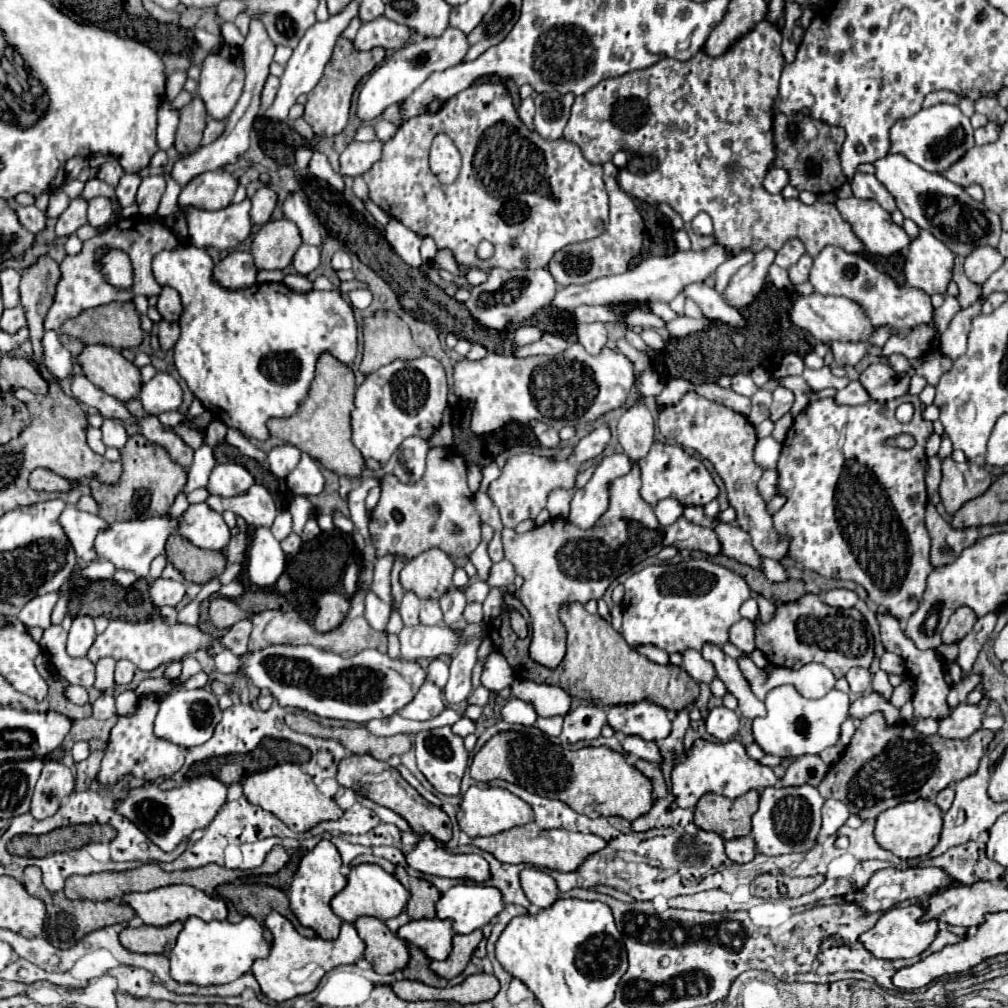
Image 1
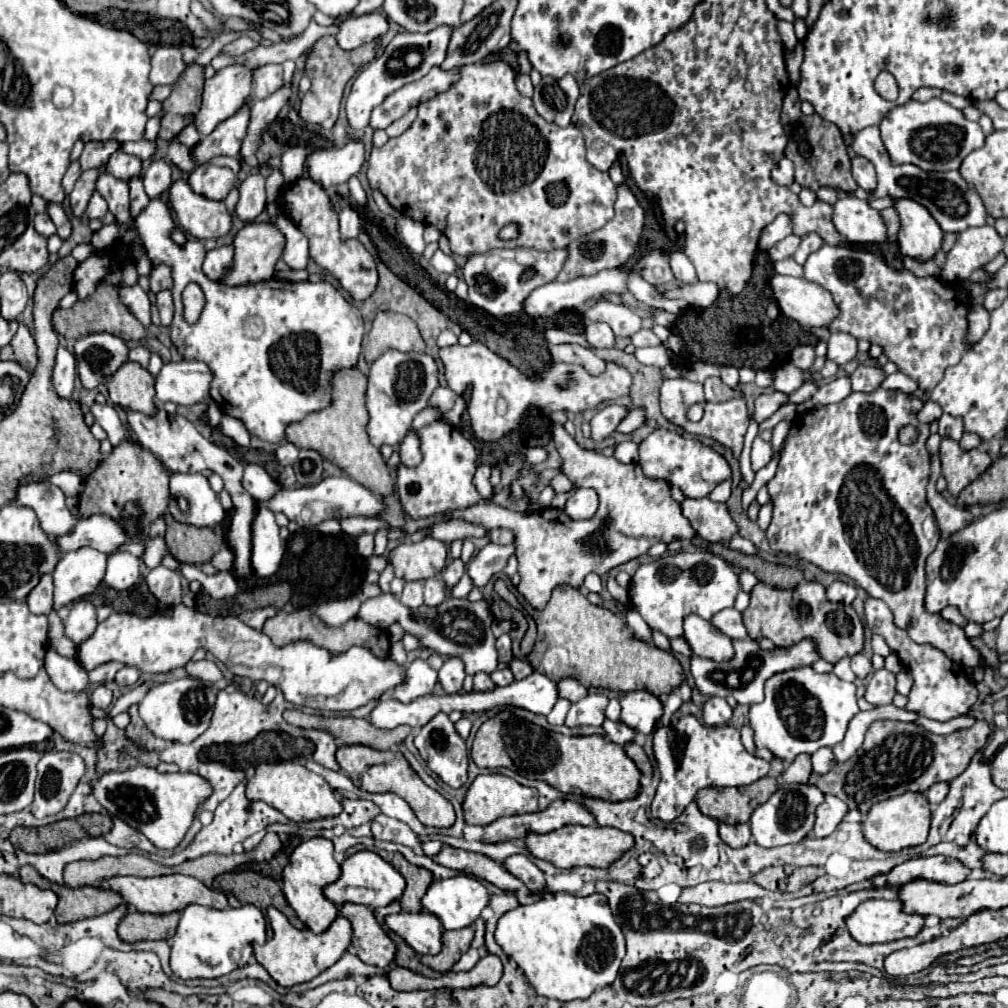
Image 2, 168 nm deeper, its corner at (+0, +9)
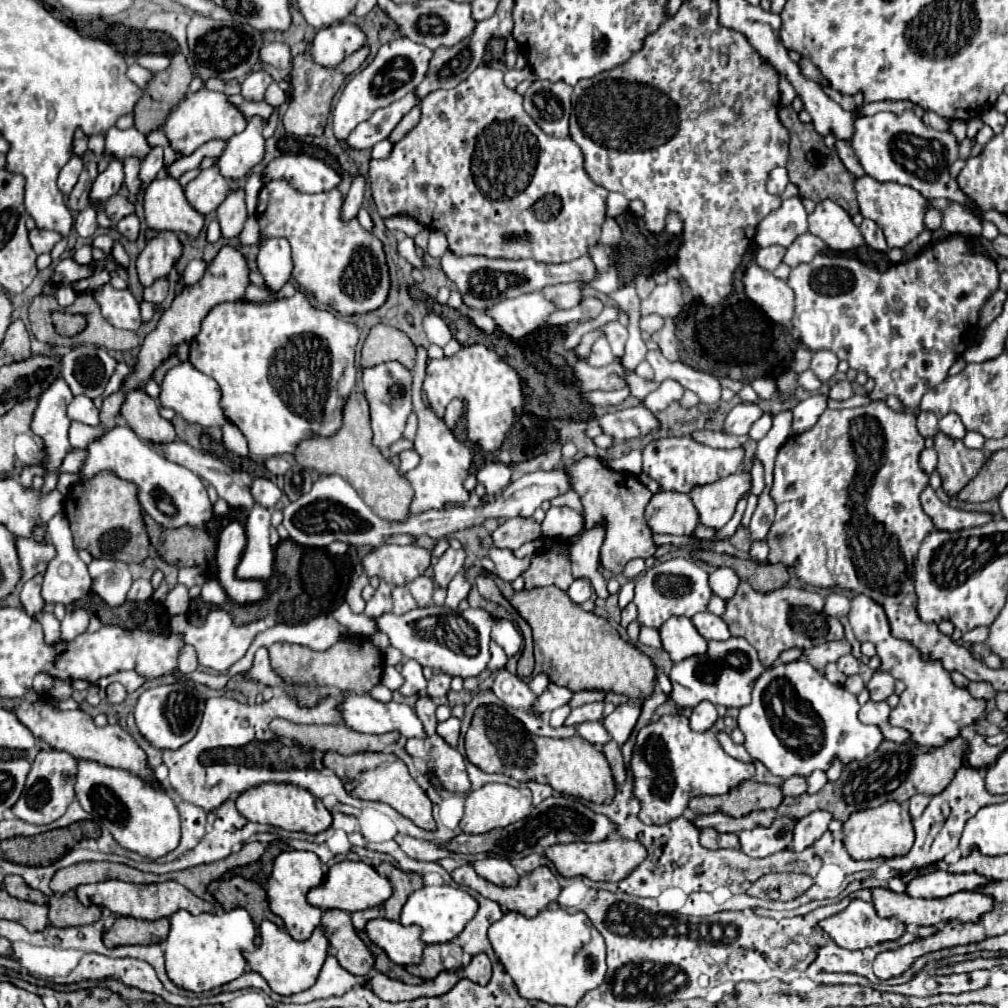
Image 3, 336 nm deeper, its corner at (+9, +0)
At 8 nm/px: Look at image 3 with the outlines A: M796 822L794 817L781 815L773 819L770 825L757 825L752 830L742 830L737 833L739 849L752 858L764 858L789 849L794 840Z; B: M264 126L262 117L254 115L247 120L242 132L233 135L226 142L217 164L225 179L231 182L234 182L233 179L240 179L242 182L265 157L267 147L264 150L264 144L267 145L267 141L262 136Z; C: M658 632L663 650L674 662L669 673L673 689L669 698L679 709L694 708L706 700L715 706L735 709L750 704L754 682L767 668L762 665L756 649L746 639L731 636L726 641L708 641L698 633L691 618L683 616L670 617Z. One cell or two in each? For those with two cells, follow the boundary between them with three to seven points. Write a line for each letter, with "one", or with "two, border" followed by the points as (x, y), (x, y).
A: one
B: one
C: two, border (708, 641), (707, 650), (703, 654), (688, 656), (674, 662)

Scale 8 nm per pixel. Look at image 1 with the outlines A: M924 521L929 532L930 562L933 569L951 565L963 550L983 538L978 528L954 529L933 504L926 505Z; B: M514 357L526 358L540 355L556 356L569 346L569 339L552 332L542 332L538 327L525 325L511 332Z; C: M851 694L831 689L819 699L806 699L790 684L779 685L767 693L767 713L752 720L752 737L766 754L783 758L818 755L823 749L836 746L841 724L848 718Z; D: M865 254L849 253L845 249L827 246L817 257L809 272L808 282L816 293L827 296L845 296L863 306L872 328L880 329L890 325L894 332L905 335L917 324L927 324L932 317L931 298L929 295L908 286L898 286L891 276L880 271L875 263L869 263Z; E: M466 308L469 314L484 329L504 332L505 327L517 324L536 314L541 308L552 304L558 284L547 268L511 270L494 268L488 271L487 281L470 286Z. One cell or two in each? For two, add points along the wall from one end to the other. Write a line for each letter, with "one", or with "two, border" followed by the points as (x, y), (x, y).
A: one
B: two, border (542, 332), (537, 340), (514, 348)
C: one
D: one
E: one

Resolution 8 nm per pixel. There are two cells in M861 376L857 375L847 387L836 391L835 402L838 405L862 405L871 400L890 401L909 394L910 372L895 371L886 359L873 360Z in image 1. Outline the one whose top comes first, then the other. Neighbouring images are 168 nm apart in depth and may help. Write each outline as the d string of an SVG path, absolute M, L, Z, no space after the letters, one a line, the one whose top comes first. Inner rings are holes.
M883 358L872 362L881 363L869 365L861 373L861 376L857 375L856 377L872 400L884 402L909 394L912 376L910 372L899 373L899 371L895 371Z
M853 378L847 387L837 390L834 398L838 405L862 405L872 400L871 396L868 396L867 390L856 378Z

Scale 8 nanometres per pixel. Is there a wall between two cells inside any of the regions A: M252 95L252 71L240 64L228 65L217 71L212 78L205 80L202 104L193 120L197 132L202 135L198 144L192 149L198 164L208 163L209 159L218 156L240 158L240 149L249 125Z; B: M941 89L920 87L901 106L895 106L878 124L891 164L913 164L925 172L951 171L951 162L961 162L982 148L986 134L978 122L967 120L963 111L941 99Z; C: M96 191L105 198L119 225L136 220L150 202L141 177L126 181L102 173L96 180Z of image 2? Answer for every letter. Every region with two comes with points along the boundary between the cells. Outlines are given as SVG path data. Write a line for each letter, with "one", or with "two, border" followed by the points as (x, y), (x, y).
A: two, border (249, 103), (243, 105), (233, 115), (225, 119), (211, 133), (202, 136)
B: two, border (939, 97), (933, 97), (926, 101), (912, 99)
C: two, border (128, 181), (129, 214), (132, 220)

